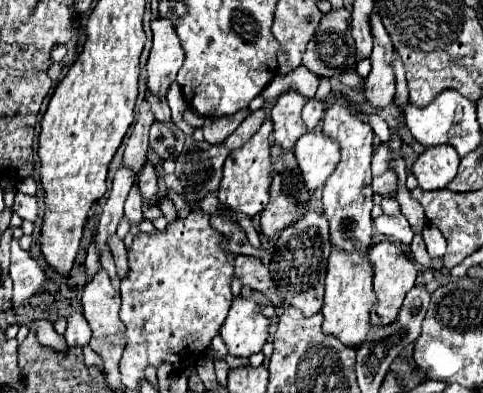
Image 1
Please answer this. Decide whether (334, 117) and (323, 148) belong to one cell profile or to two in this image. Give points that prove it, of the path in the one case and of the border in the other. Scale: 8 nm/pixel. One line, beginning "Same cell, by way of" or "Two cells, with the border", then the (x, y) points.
Two cells, with the border (321, 126), (323, 134), (336, 141), (340, 148), (340, 160), (323, 189)

